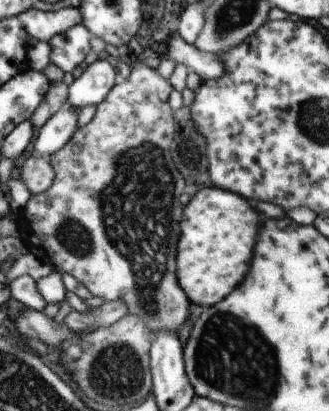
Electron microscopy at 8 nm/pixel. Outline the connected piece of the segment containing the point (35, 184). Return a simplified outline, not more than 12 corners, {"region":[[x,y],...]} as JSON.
{"region":[[27,157],[21,176],[31,195],[46,192],[54,171],[48,159]]}

